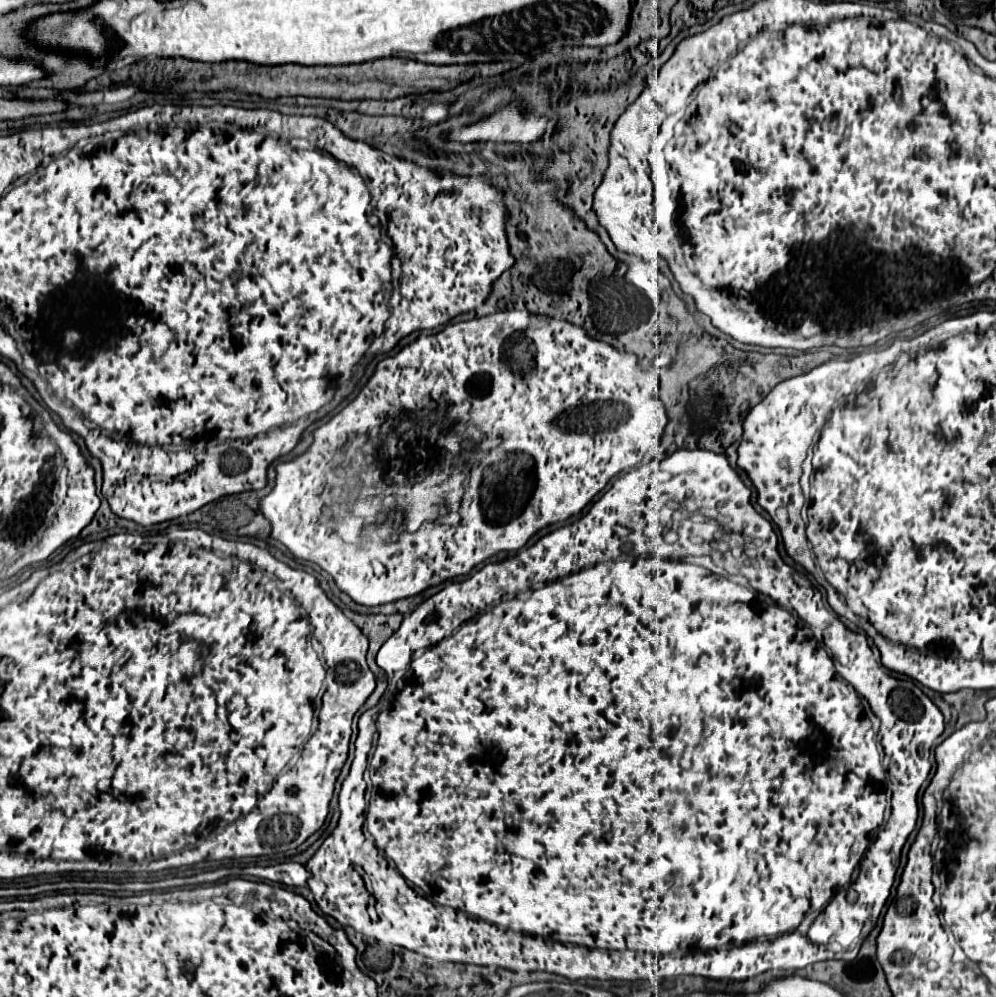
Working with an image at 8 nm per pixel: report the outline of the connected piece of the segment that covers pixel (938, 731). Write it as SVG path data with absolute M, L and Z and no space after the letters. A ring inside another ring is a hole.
M678 449L678 451L676 451L676 453L672 453L672 455L670 455L670 457L666 457L666 459L664 459L664 461L650 461L650 463L648 463L648 465L642 465L642 467L638 467L638 469L632 469L632 471L628 471L628 473L624 473L624 475L620 475L620 477L618 477L618 479L616 479L616 481L614 481L614 483L612 483L612 487L610 487L610 489L608 489L608 491L606 491L606 493L604 493L604 495L602 495L602 497L600 497L600 499L598 499L598 501L596 501L596 503L594 503L594 505L592 505L592 507L590 507L590 511L588 511L588 513L586 513L586 515L582 515L582 517L580 517L580 519L578 519L578 521L572 521L572 523L568 523L568 525L564 525L564 527L560 527L560 529L554 529L554 531L552 531L552 533L548 533L548 535L544 535L544 537L540 537L540 539L538 539L538 541L536 541L536 543L534 543L534 545L530 545L530 547L522 547L522 549L520 549L520 551L516 551L516 553L514 553L514 555L512 555L512 557L506 557L506 559L502 559L502 561L494 561L494 563L488 563L488 565L484 565L484 567L482 567L482 569L478 569L478 571L474 571L474 573L470 573L470 575L466 575L466 577L454 577L454 579L450 579L450 581L448 581L448 585L446 585L446 587L444 587L444 589L442 589L442 591L440 591L440 593L436 593L436 595L432 595L432 597L430 597L430 599L426 599L426 601L424 601L424 603L420 603L420 605L418 605L418 607L416 607L416 609L414 609L414 611L412 611L412 613L410 613L410 615L408 615L408 617L404 617L404 621L402 621L402 625L400 625L400 627L398 627L398 631L396 631L396 633L394 633L394 635L392 635L392 637L390 637L390 639L388 639L388 641L386 641L386 643L384 643L384 645L382 645L382 647L380 647L380 651L378 651L378 657L376 657L376 663L378 663L378 667L382 667L382 670L383 670L383 671L384 671L384 673L385 673L385 674L386 674L386 676L387 676L387 678L388 678L388 680L389 680L389 679L392 679L392 677L394 677L394 671L398 671L398 670L407 670L407 669L408 669L408 668L409 668L409 664L410 664L410 671L408 671L408 673L404 673L404 677L396 677L396 681L394 681L394 683L392 683L392 681L390 681L390 685L392 685L392 687L394 687L394 693L392 693L392 695L390 695L390 697L392 697L392 701L390 701L390 703L388 703L388 709L382 709L382 711L380 711L380 713L378 713L378 717L376 717L376 724L375 724L375 721L373 721L373 720L374 720L374 716L373 716L373 714L374 714L374 711L373 711L373 709L370 709L370 710L367 710L367 711L366 711L366 712L365 712L365 713L363 713L363 714L362 714L362 715L361 715L361 716L360 716L360 718L359 718L359 721L358 721L358 729L359 729L359 732L358 732L358 736L357 736L357 739L356 739L356 741L355 741L355 757L354 757L354 760L353 760L353 762L352 762L352 765L351 765L351 768L350 768L350 771L349 771L349 774L348 774L348 776L347 776L347 777L346 777L346 779L345 779L345 780L344 780L344 782L343 782L343 784L342 784L342 788L341 788L341 791L340 791L340 794L339 794L339 802L338 802L338 803L339 803L339 810L340 810L340 817L339 817L339 821L338 821L338 825L336 825L336 829L334 829L334 831L332 831L332 833L330 833L330 835L328 835L328 837L326 837L326 841L324 841L324 843L322 843L322 845L320 845L320 847L318 847L318 851L316 851L316 853L314 853L314 855L312 855L312 857L310 857L310 861L308 861L308 863L306 863L306 867L304 867L304 865L300 865L300 863L297 863L297 862L284 862L284 863L280 863L280 865L272 865L272 867L244 867L244 869L238 869L238 867L220 867L220 869L214 869L214 871L206 871L206 873L198 873L198 875L192 875L192 877L182 877L182 879L174 879L174 881L172 881L172 885L174 885L174 887L176 887L176 885L202 885L202 884L198 884L198 883L203 883L203 884L213 884L213 883L214 883L214 881L220 881L220 879L224 879L224 877L244 877L244 875L252 875L252 877L258 877L258 879L266 879L266 881L274 881L274 883L282 883L282 885L288 885L288 887L300 887L300 885L306 885L306 879L308 879L308 877L310 877L310 879L308 879L308 887L310 887L310 891L312 891L312 893L314 893L314 901L316 901L316 905L318 905L318 907L320 907L320 911L322 911L322 913L324 913L324 915L330 915L330 917L334 917L334 919L336 919L336 921L338 921L338 923L340 923L340 925L350 925L350 927L352 927L352 929L354 929L354 931L358 931L358 933L362 933L362 935L368 935L368 937L372 937L372 939L376 939L376 941L382 941L382 943L386 943L386 945L392 945L392 946L395 946L395 945L400 945L400 947L406 947L406 949L410 949L410 951L416 951L416 953L420 953L420 955L424 955L424 957L428 957L428 959L436 959L436 961L454 961L454 963L474 963L474 965L494 965L494 967L504 967L504 969L510 969L510 971L548 971L548 973L556 973L556 975L562 975L562 977L568 977L568 979L572 979L572 981L576 981L576 979L618 979L618 981L642 981L642 979L644 979L644 981L648 981L648 979L668 979L668 977L678 977L678 975L700 975L700 977L706 977L706 979L716 979L716 981L722 981L722 979L728 979L728 981L746 981L746 979L752 979L752 977L756 977L756 975L760 975L760 973L764 973L764 971L770 971L770 969L782 969L782 971L796 971L796 969L804 969L804 967L806 967L806 965L812 965L812 963L818 963L818 961L828 961L828 959L846 959L846 961L852 961L852 959L856 959L856 955L858 955L858 951L860 951L860 945L862 945L862 941L864 941L864 939L866 939L866 935L868 935L868 933L870 933L870 929L872 929L872 927L874 927L874 925L876 925L876 919L878 919L878 917L880 917L880 911L882 911L882 907L884 907L884 903L886 903L886 899L888 899L888 895L890 895L890 887L892 887L892 883L894 883L894 875L896 875L896 867L898 867L898 857L900 857L900 851L902 851L902 847L904 847L904 843L906 843L906 839L908 839L908 835L910 835L910 833L912 833L912 831L914 831L914 827L916 827L916 819L918 819L918 791L920 791L920 787L922 787L922 783L924 783L924 781L926 781L926 777L928 777L928 773L930 773L930 770L931 770L931 767L932 767L932 765L931 765L931 762L930 762L930 755L931 755L931 753L930 753L930 751L931 751L931 748L932 748L932 745L934 745L934 741L936 741L936 739L938 739L938 737L940 737L940 735L942 735L942 733L944 733L944 717L942 717L942 713L940 713L940 709L938 709L938 707L936 707L936 705L934 705L934 703L932 703L932 701L930 701L930 699L928 699L928 697L926 697L926 695L924 695L924 691L922 691L922 689L920 689L920 687L918 687L918 685L916 685L916 681L904 681L904 679L896 679L896 677L892 677L892 675L888 675L888 673L886 673L886 671L884 671L884 669L882 669L882 667L880 667L880 665L878 665L878 663L876 663L876 659L874 659L874 655L872 655L872 649L870 649L870 645L868 645L868 637L867 637L867 636L866 636L866 635L864 635L864 633L860 633L860 631L852 631L852 629L848 629L848 627L846 627L846 625L844 625L844 623L842 623L842 621L840 621L840 617L838 617L838 615L836 615L836 613L832 613L832 611L830 611L830 607L828 607L828 603L824 603L824 599L822 599L822 597L814 597L814 585L812 585L812 583L810 583L810 579L808 579L808 577L806 577L806 575L804 575L804 573L802 573L802 571L798 571L798 569L794 569L794 567L790 567L790 565L786 565L786 563L784 563L784 561L782 561L782 557L780 557L780 553L778 553L778 535L776 535L776 533L774 533L774 529L772 529L772 525L770 525L770 521L766 521L766 519L764 519L764 517L762 517L762 515L760 515L760 513L758 513L758 511L756 511L756 509L754 509L754 507L752 507L752 501L750 501L750 499L752 499L752 491L750 491L750 489L748 489L748 487L746 487L746 485L744 485L744 481L742 481L742 475L740 475L740 471L738 471L738 469L734 469L734 467L732 467L732 465L730 465L730 463L728 463L728 459L726 459L726 455L720 455L720 453L712 453L712 451L690 451L690 449ZM690 503L692 503L692 505L696 505L696 507L700 507L700 511L702 511L702 513L704 513L704 515L706 515L706 517L712 517L712 519L714 519L714 521L738 521L738 523L742 523L742 525L744 525L744 531L742 531L742 535L746 535L746 537L752 537L752 541L754 541L754 549L756 549L756 557L754 557L754 561L752 561L752 568L751 568L751 569L752 569L752 575L750 575L750 579L748 579L748 580L747 580L747 579L746 579L746 578L745 578L745 577L743 577L743 576L742 576L742 575L738 575L738 574L737 574L737 575L732 575L732 574L729 574L729 573L728 573L728 572L727 572L727 570L726 570L726 567L725 567L725 564L724 564L724 562L726 562L726 561L725 561L725 559L724 559L724 558L722 558L722 560L721 560L721 562L720 562L720 563L718 563L718 564L716 564L716 563L714 563L714 562L713 562L713 561L712 561L712 559L711 559L711 557L707 557L707 558L701 558L701 557L697 557L697 556L687 556L687 557L685 557L685 558L682 558L682 559L676 559L676 560L672 560L672 559L670 559L670 558L660 558L660 557L657 557L657 556L656 556L656 545L662 545L662 544L663 544L663 543L664 543L664 539L663 539L663 531L664 531L664 528L665 528L665 527L666 527L666 526L667 526L667 524L669 524L669 523L670 523L670 522L671 522L671 520L672 520L672 513L674 513L674 511L676 511L676 509L680 509L680 507L688 507L688 505L690 505ZM732 581L748 581L748 583L750 583L750 587L744 587L744 585L738 585L738 583L732 583ZM824 647L826 647L826 649L830 649L830 651L832 651L832 657L830 657L830 655L828 655L828 653L826 653L826 649L824 649ZM858 693L860 693L860 695L862 695L862 697L864 697L864 699L866 699L866 701L868 701L868 705L870 705L870 709L874 709L874 713L876 713L876 715L878 715L878 717L880 717L880 721L882 721L882 725L880 725L880 733L878 733L878 735L880 735L880 737L882 737L882 745L884 745L884 761L882 761L882 759L880 759L880 757L878 757L878 747L877 747L877 734L876 734L876 733L875 733L875 732L874 732L874 731L873 731L873 729L872 729L872 723L871 723L871 721L870 721L870 719L868 719L868 717L866 717L866 715L864 715L864 713L863 713L863 710L864 710L864 706L863 706L863 703L862 703L862 700L861 700L861 699L862 699L862 697L860 697L860 695L858 695ZM376 731L378 731L378 743L376 743L376 751L374 751L374 755L372 755L372 759L370 759L370 765L368 765L368 758L369 758L369 752L370 752L370 750L371 750L371 748L372 748L372 745L373 745L373 735L374 735L374 733L375 733L375 732L376 732ZM367 766L368 766L368 771L370 771L370 779L372 779L372 797L370 797L370 803L368 803L368 819L366 819L366 827L368 827L368 833L370 833L370 835L372 835L372 839L374 839L374 843L372 843L372 841L366 841L366 837L364 837L364 833L362 833L362 825L364 825L364 815L365 815L365 808L366 808L366 801L365 801L365 791L366 791L366 790L365 790L365 789L366 789L366 787L367 787L367 784L366 784L366 782L365 782L365 780L364 780L364 772L365 772L365 771L366 771L366 769L367 769ZM884 783L885 783L885 786L890 786L890 789L892 789L892 815L890 815L890 819L888 819L888 823L886 823L886 827L884 827L884 829L882 829L882 831L880 831L880 833L878 833L878 829L880 829L880 827L882 827L882 823L884 823L884 811L886 811L886 795L884 795ZM376 849L380 849L380 851L384 851L384 853L386 853L386 857L390 857L390 859L392 859L392 861L394 861L394 865L396 865L396 871L394 871L394 873L392 873L392 869L388 869L388 863L386 863L386 859L384 859L384 857L382 857L382 855L380 855L380 853L378 853L378 851L376 851ZM858 863L860 863L860 875L858 875L858 879L856 879L856 881L854 881L854 883L852 883L852 873L854 873L854 869L856 869L856 867L858 867ZM850 891L854 891L854 893L856 893L856 899L854 899L854 901L850 901L850 899L848 899L848 893L850 893ZM372 899L374 899L374 909L376 909L376 913L378 913L378 919L380 919L380 921L372 921L372 919L370 919L370 911L368 911L368 909L370 909L370 905L372 905ZM820 911L822 911L822 915L818 915L818 917L816 917L816 919L814 919L814 923L812 923L812 925L810 925L810 929L808 929L808 931L806 931L806 935L800 935L800 933L798 933L798 931L796 931L796 927L798 927L798 925L800 925L800 923L802 923L802 921L804 921L804 919L806 919L806 917L810 917L810 915L814 915L814 913L820 913ZM758 937L768 937L768 939L769 939L769 940L764 940L764 941L763 941L763 942L761 942L761 941L756 941L756 939L758 939Z

